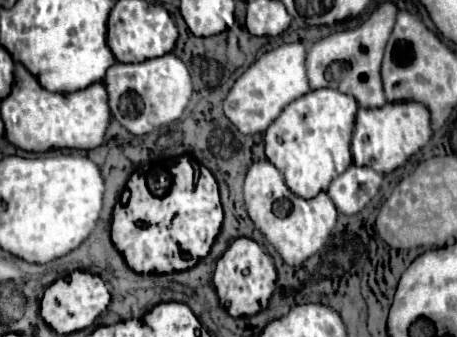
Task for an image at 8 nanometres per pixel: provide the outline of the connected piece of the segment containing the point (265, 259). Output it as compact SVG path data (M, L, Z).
M251 238L233 240L227 252L219 258L215 274L213 274L217 296L233 318L253 316L261 312L263 308L267 308L269 298L275 290L275 280L277 280L277 270L275 270L273 258Z

